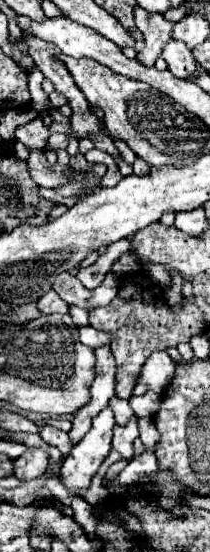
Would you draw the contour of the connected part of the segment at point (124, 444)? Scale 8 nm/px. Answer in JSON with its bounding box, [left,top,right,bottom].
[111,417,139,459]

